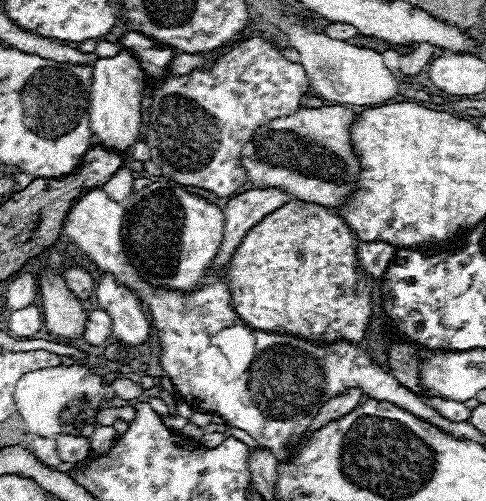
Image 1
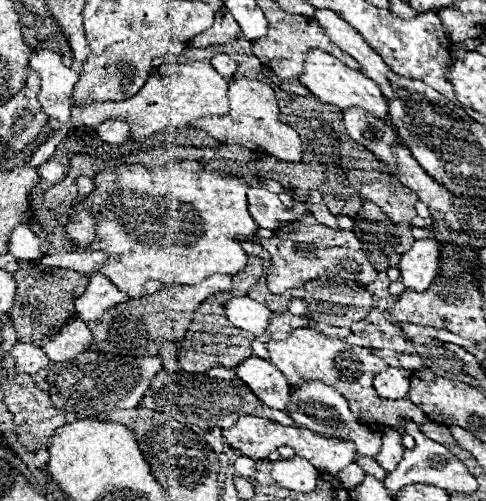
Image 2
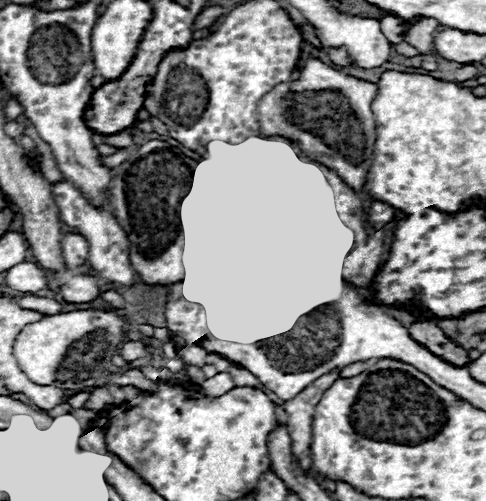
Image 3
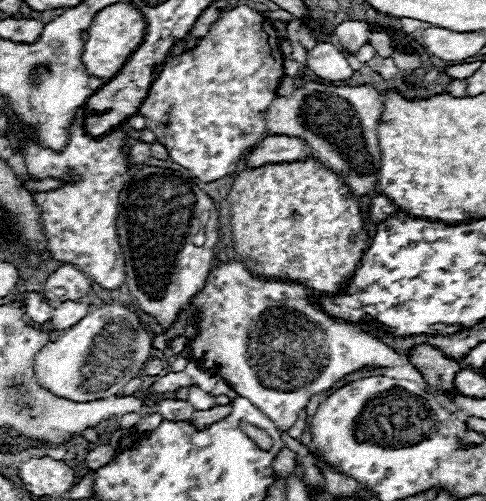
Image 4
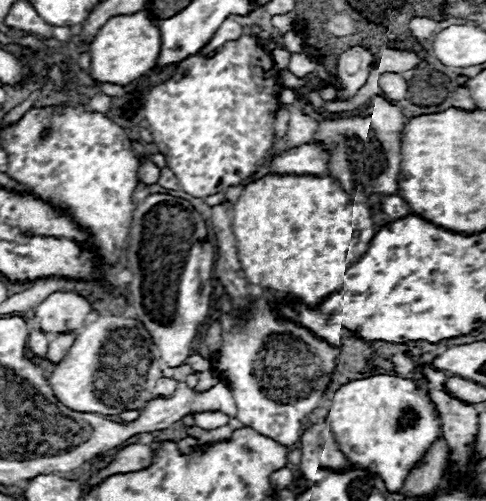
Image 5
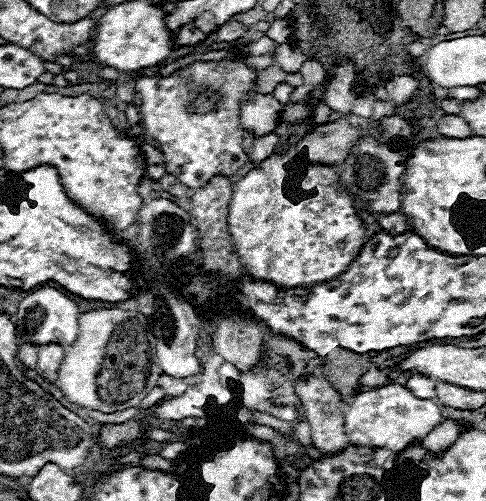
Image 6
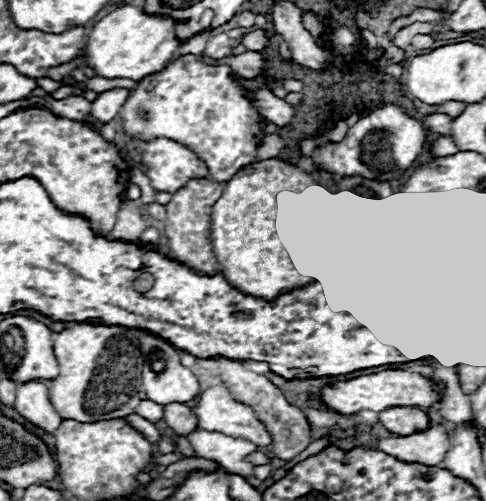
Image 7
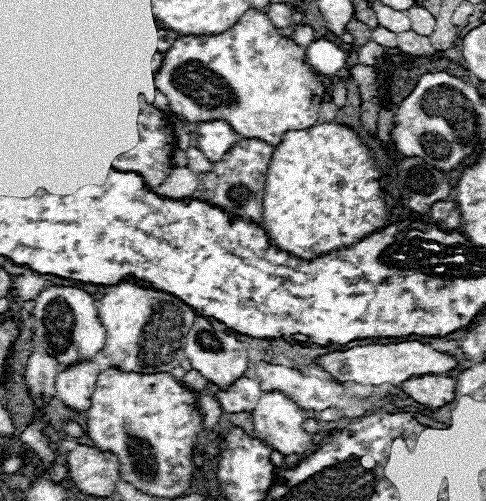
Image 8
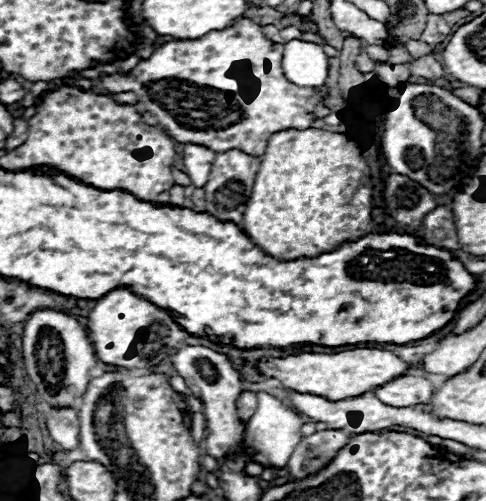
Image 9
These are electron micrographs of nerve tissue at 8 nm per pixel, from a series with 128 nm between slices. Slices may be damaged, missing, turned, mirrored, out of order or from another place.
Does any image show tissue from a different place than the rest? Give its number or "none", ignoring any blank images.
2

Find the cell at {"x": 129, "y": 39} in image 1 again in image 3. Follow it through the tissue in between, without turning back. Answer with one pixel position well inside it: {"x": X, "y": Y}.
{"x": 113, "y": 107}

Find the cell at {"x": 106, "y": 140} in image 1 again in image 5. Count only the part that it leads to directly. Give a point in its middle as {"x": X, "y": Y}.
{"x": 126, "y": 47}

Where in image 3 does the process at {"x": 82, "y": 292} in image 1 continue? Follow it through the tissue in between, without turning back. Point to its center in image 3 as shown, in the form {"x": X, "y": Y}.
{"x": 74, "y": 247}

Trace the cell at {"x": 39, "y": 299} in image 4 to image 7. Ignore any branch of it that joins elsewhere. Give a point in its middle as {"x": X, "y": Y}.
{"x": 7, "y": 390}

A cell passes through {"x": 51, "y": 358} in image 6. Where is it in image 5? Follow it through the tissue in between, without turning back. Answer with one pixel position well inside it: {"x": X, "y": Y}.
{"x": 61, "y": 344}

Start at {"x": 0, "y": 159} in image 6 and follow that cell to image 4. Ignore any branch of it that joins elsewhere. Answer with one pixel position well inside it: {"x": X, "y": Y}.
{"x": 2, "y": 145}

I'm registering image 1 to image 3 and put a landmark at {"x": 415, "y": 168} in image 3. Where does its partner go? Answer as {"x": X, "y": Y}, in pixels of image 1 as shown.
{"x": 417, "y": 206}

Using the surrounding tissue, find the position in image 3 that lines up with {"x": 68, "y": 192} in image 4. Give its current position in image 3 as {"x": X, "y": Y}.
{"x": 74, "y": 173}

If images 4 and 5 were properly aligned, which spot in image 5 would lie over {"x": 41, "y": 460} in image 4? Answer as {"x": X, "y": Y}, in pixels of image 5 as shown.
{"x": 39, "y": 476}

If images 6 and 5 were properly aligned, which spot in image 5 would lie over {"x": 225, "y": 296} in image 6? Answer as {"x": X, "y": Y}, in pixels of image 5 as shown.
{"x": 231, "y": 300}

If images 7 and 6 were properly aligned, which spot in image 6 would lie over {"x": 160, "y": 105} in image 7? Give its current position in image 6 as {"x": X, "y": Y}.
{"x": 182, "y": 89}

